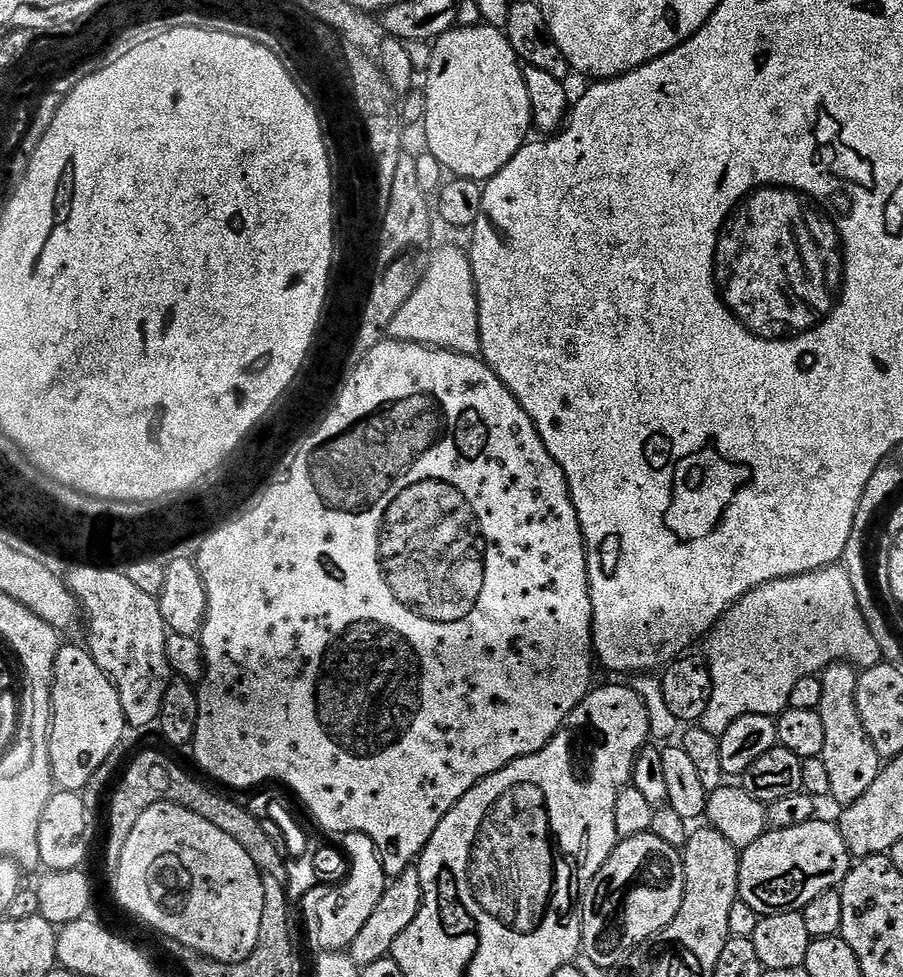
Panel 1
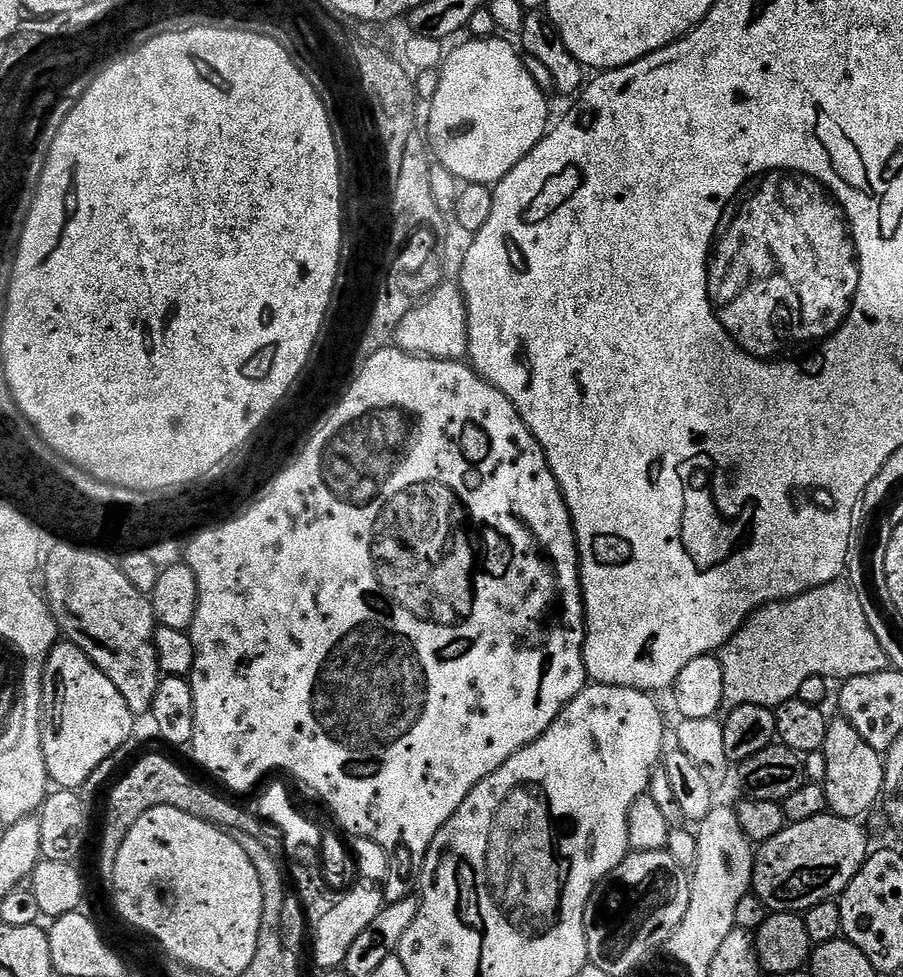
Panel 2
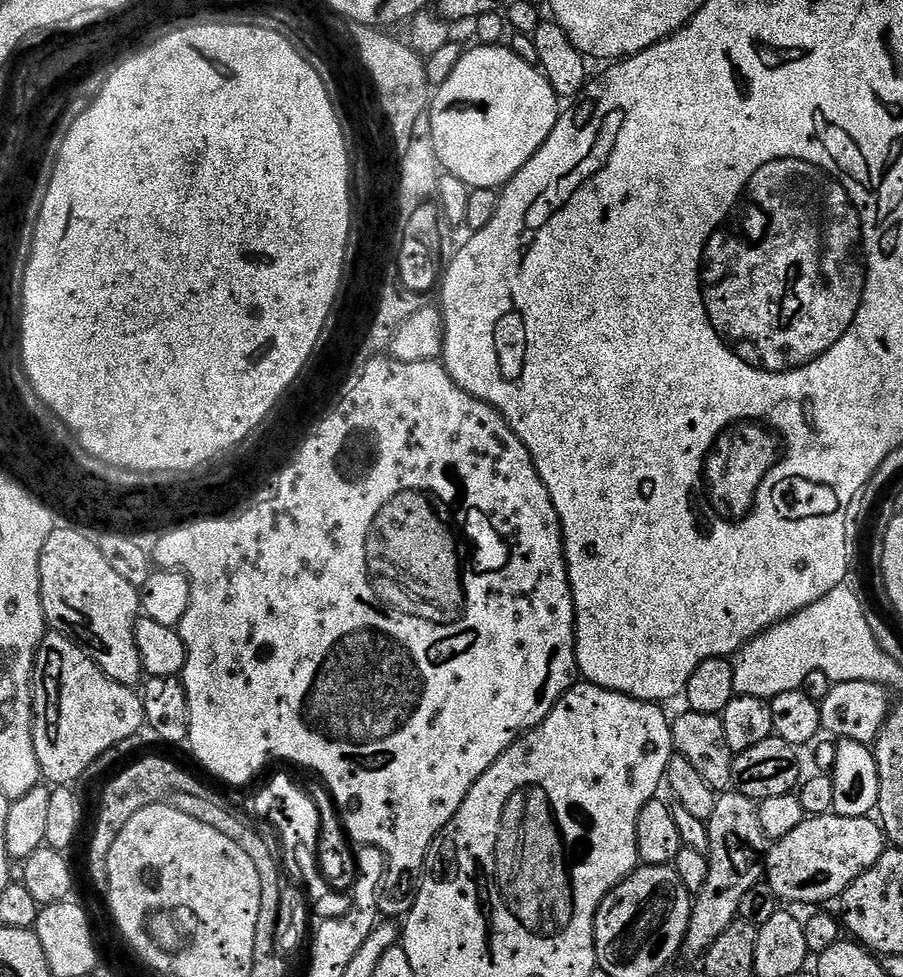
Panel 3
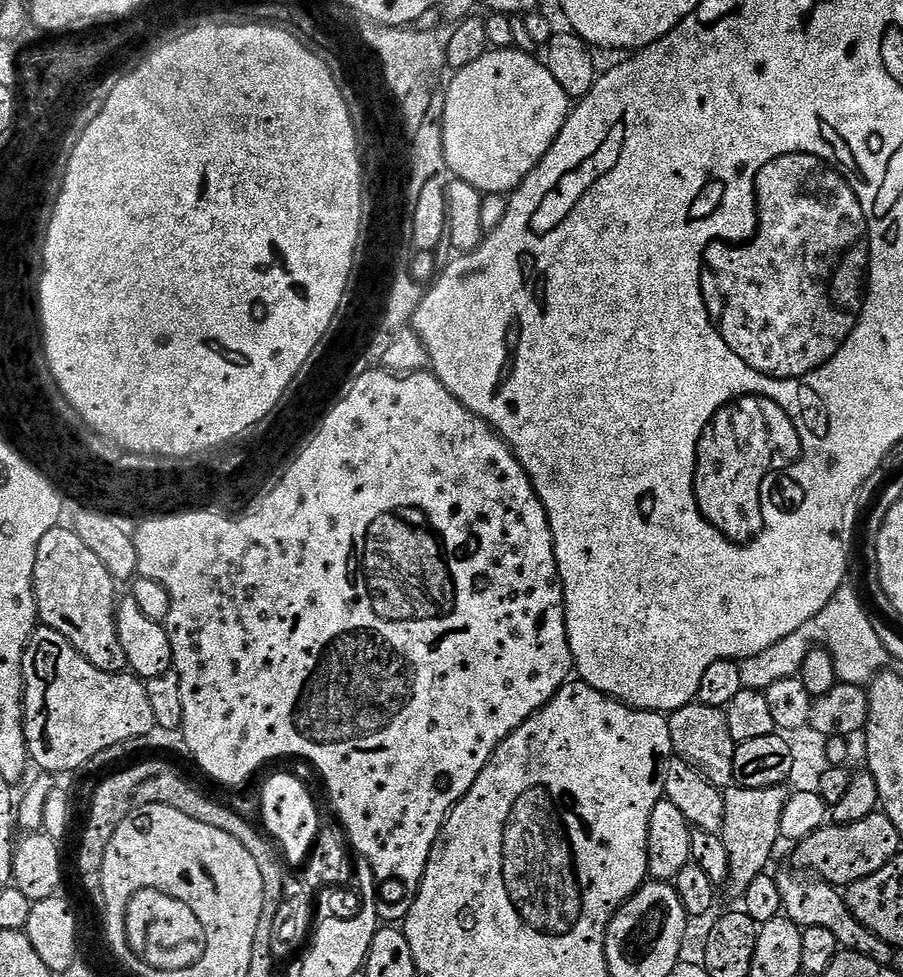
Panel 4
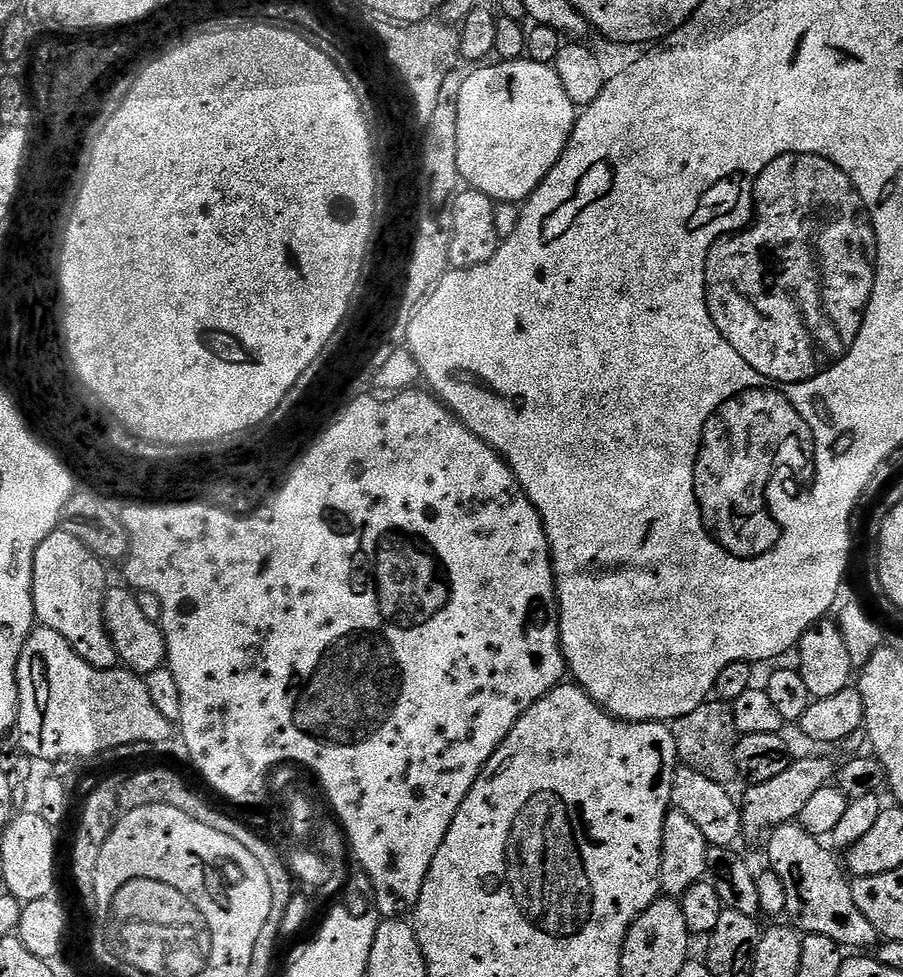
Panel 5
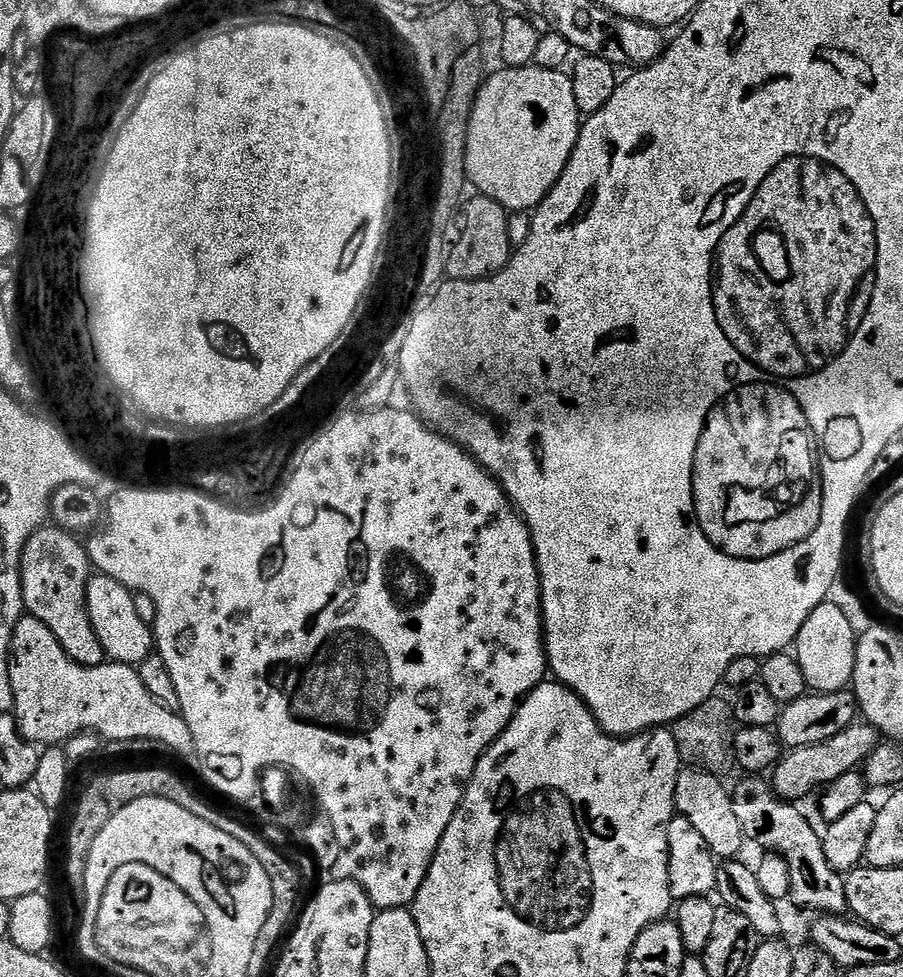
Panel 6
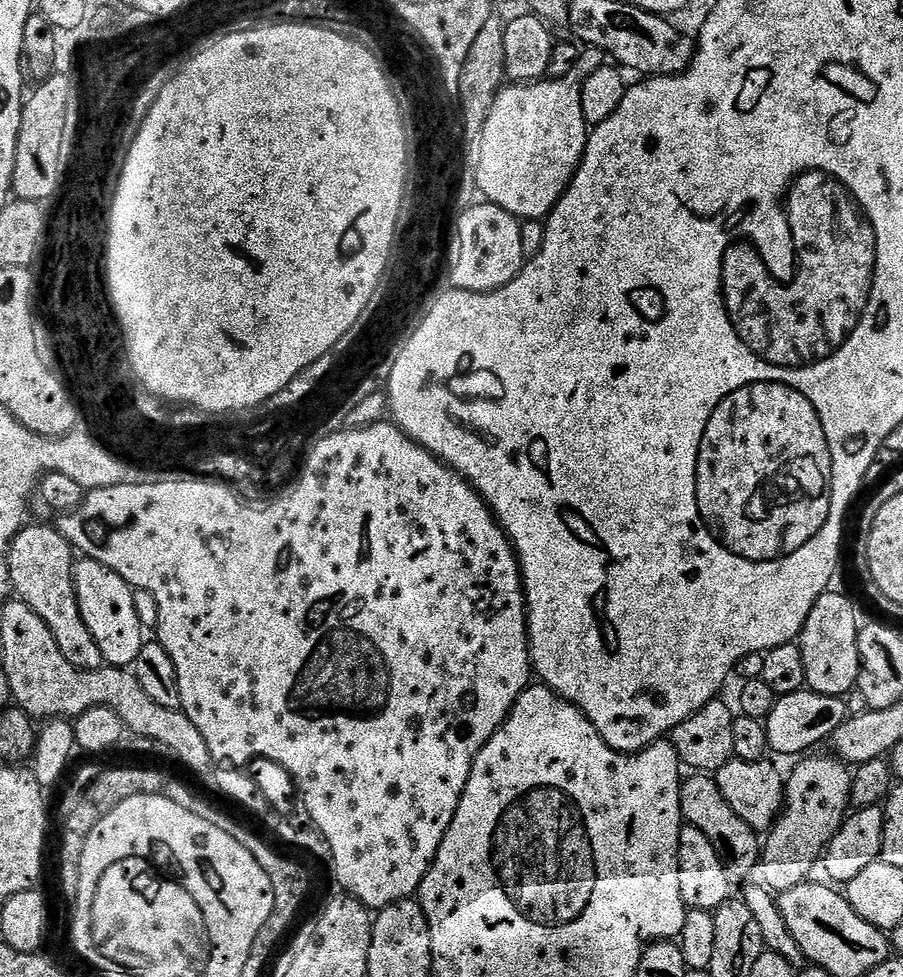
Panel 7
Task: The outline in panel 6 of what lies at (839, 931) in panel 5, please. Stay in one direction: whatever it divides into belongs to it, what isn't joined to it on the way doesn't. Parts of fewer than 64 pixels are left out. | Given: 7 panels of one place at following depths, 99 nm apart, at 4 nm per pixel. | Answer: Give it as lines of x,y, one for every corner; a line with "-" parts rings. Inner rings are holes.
752,774
741,782
737,788
731,789
734,802
734,814
738,814
738,822
742,822
742,830
749,841
761,844
764,850
771,850
790,866
791,903
800,908
809,908
812,914
844,916
848,912
846,902
846,886
844,876
830,866
826,859
824,837
799,812
795,803
780,799
772,790
767,779

